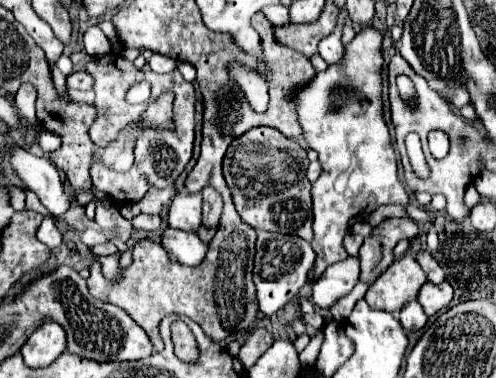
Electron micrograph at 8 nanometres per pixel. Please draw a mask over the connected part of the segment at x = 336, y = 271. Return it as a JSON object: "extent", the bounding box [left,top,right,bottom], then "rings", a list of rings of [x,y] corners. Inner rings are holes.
{"extent":[313,256,361,308],"rings":[[[349,256],[337,264],[331,264],[313,284],[313,304],[319,308],[331,308],[339,298],[353,290],[353,286],[359,282],[359,274],[361,268],[357,256]]]}

